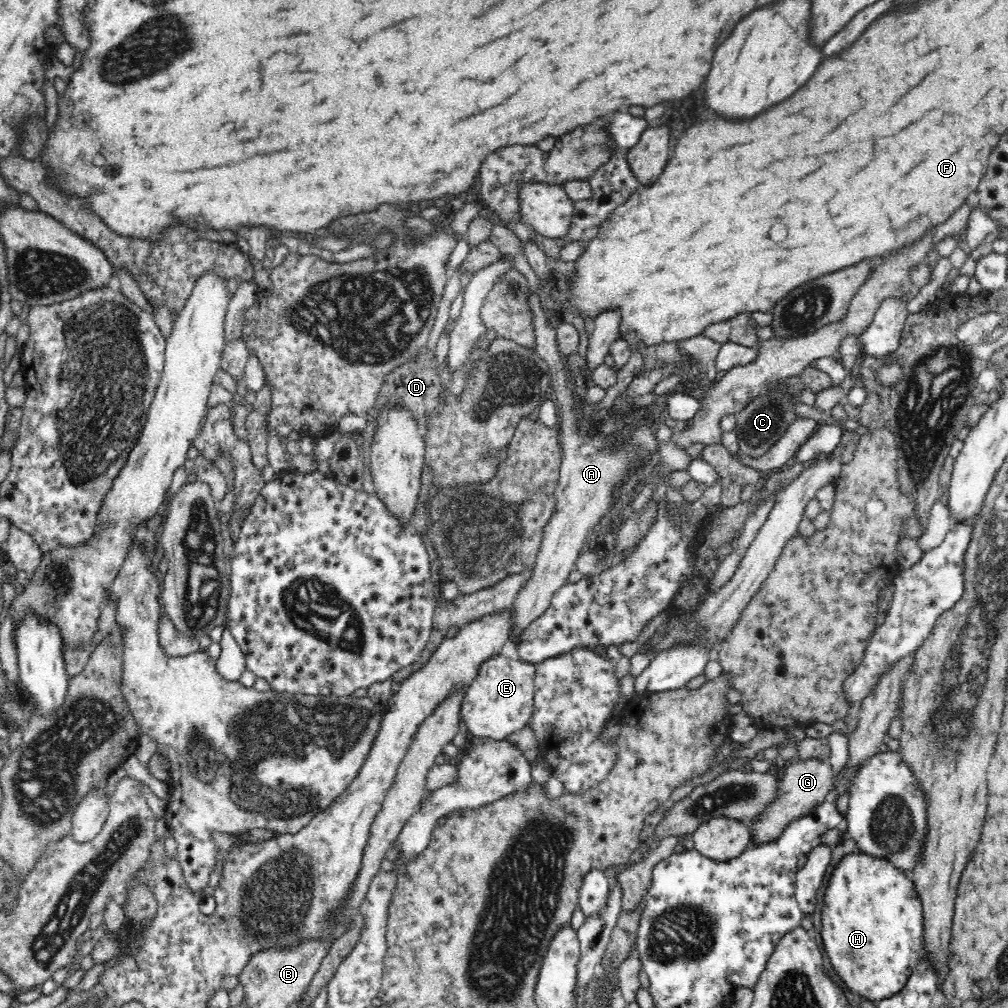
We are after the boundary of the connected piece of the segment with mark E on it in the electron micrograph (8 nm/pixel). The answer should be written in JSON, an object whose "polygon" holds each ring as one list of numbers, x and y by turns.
{"polygon":[[495,655,481,664,476,678,464,690,461,704,461,716,467,730,472,732,478,740,483,737,492,740,505,740,508,735,513,735,518,730,527,726,534,712,534,664,529,661,520,662,512,658,504,658,503,655]]}

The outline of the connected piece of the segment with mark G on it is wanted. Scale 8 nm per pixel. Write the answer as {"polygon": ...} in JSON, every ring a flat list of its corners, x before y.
{"polygon":[[818,759,797,760,794,763,783,765,782,771,782,784,778,788,778,796,775,796,775,799,764,807,764,810,754,820,754,824,748,826,752,833,751,846,760,844,760,842,776,840,786,828,788,821,806,816,830,797,833,774,829,759,825,761,818,761]]}

